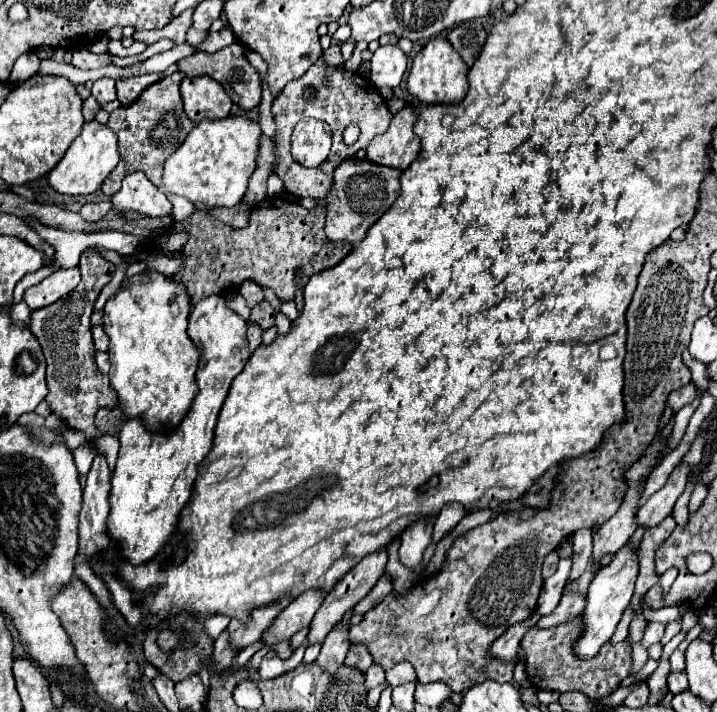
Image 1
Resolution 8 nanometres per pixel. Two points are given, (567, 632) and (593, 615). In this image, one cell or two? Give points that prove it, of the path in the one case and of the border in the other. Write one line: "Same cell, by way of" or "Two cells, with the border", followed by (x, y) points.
Two cells, with the border (582, 615), (585, 629), (581, 637), (577, 638), (576, 646), (573, 646), (573, 652), (576, 652), (576, 655), (581, 657)

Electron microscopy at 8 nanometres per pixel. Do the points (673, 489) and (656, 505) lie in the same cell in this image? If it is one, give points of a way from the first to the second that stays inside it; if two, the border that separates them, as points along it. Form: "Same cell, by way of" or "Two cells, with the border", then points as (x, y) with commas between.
Same cell, by way of (656, 502)

